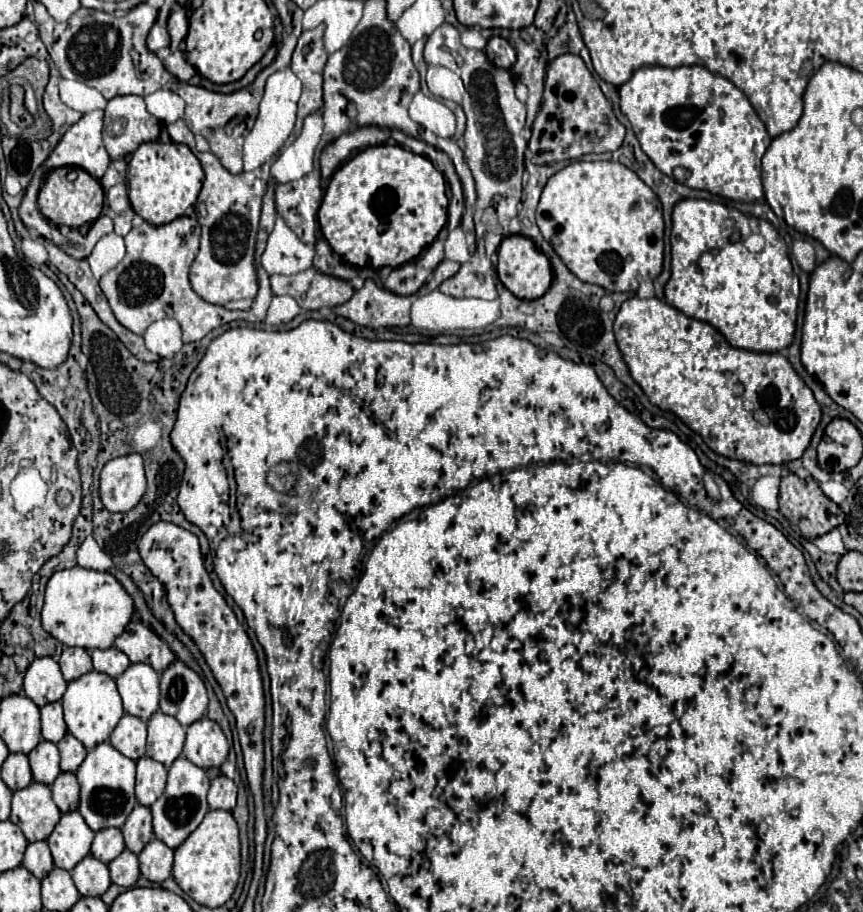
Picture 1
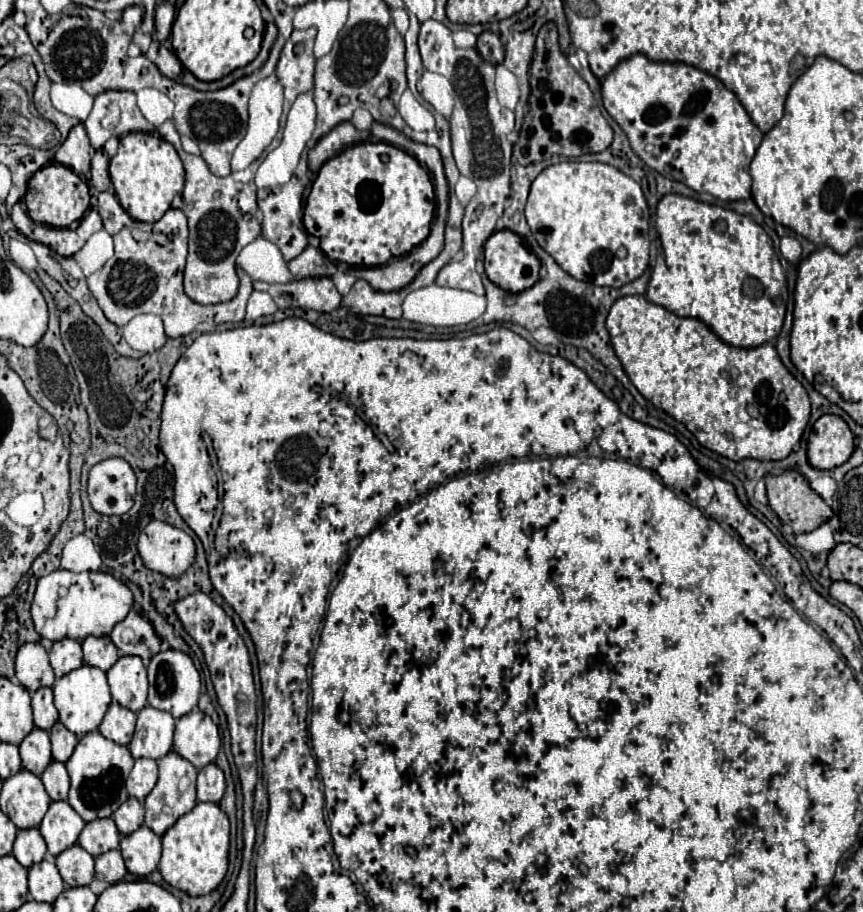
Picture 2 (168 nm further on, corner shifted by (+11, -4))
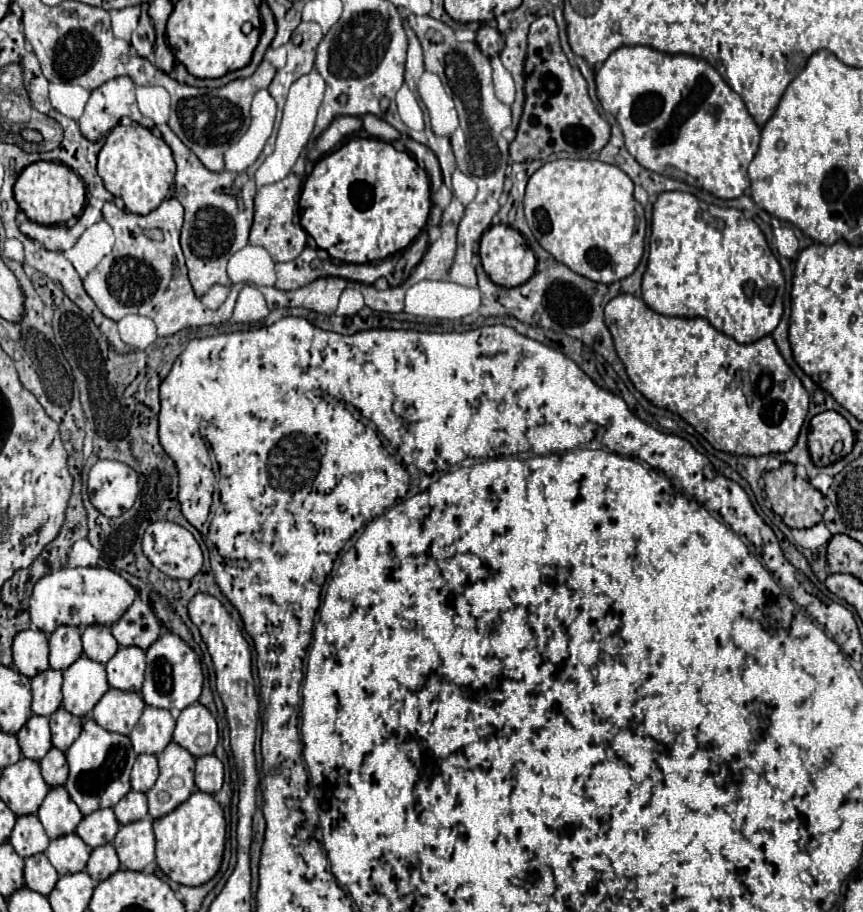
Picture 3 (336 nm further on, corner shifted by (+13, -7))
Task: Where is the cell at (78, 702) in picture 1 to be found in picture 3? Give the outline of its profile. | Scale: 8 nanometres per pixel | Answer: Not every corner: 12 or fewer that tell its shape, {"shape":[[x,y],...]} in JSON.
{"shape":[[84,655],[62,675],[62,707],[88,717],[110,689],[104,665]]}

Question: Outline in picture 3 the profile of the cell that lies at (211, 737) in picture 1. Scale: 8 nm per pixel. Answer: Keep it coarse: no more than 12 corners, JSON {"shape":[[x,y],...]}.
{"shape":[[200,703],[176,719],[174,741],[196,759],[214,753],[218,729]]}

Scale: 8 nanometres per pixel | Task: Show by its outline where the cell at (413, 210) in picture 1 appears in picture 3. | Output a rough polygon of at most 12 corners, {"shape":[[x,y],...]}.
{"shape":[[354,137],[314,165],[300,223],[372,263],[424,229],[428,175]]}

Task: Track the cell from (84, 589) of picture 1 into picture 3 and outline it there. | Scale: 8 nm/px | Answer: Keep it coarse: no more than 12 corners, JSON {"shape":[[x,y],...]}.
{"shape":[[102,567],[60,569],[30,597],[30,619],[114,625],[138,591]]}

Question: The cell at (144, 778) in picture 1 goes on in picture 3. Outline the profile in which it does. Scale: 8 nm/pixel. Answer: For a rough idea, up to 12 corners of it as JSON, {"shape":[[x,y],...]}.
{"shape":[[138,755],[130,785],[146,793],[158,777],[154,755]]}

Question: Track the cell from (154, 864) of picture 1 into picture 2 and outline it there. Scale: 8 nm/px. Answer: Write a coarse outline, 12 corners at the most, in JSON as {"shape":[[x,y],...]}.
{"shape":[[148,826],[122,836],[120,852],[134,876],[158,868],[160,836]]}

